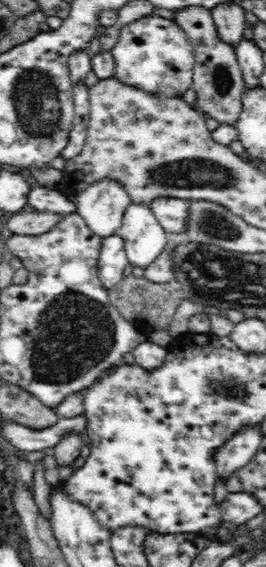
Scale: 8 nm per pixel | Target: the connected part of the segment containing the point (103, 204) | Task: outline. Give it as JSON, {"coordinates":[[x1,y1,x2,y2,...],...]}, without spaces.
{"coordinates":[[113,179,97,180,76,195,76,213,101,237,115,233,130,204,129,195,123,185]]}

